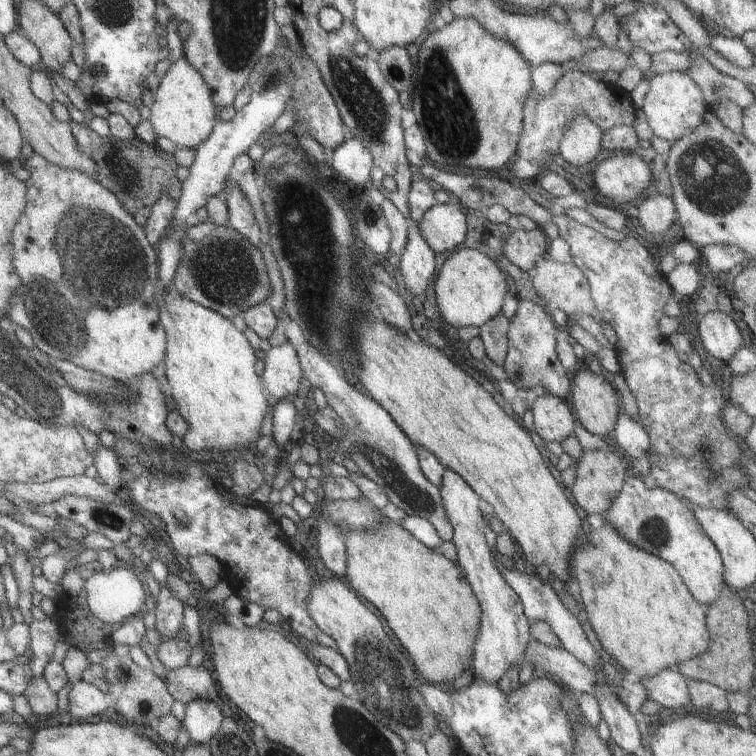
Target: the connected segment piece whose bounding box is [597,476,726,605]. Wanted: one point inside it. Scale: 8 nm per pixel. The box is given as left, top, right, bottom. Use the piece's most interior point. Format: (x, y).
(654, 519)

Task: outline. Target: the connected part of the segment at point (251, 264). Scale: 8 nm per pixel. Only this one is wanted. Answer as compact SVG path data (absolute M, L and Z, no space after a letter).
M207 220L198 224L188 226L184 242L182 244L182 256L180 256L180 264L174 272L174 278L171 282L170 290L178 292L180 296L196 304L202 304L218 314L222 314L226 318L234 318L246 312L250 306L266 302L272 294L270 278L266 272L264 255L258 246L252 246L246 238L236 232L234 228L227 224L214 224L214 221Z

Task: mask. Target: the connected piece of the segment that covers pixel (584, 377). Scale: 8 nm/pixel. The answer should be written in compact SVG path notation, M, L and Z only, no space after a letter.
M587 366L571 382L569 403L578 422L594 436L610 434L621 410L616 388L602 373L594 373Z

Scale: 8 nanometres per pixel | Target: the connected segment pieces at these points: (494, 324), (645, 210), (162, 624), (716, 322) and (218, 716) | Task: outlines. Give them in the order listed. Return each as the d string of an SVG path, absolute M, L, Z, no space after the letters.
M500 312L479 326L479 336L484 344L486 355L499 365L503 364L507 353L508 325L508 318Z
M657 193L642 200L633 213L647 232L662 237L676 220L675 210L673 197Z
M168 580L160 588L155 606L155 630L160 636L175 638L183 627L185 603L180 602L168 588Z
M709 311L698 317L698 334L715 364L725 363L742 347L742 332L736 322L722 311Z
M196 698L188 702L181 722L189 744L208 744L224 717L218 702L210 702L210 698Z

